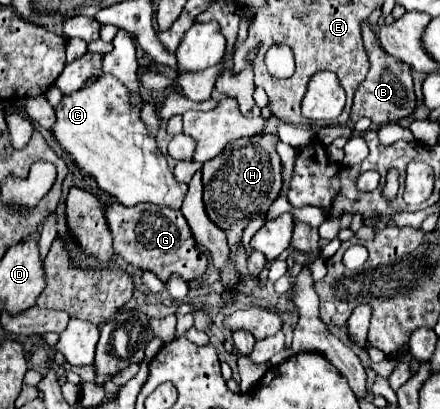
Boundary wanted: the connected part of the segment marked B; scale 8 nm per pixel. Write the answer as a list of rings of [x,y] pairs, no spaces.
[[[363,20],[363,24],[361,24],[361,38],[363,38],[363,46],[367,50],[371,66],[369,66],[367,78],[355,92],[355,100],[353,100],[353,108],[351,108],[351,122],[357,122],[359,118],[365,116],[375,126],[383,126],[383,124],[393,124],[393,122],[397,124],[399,120],[409,118],[417,106],[411,68],[381,50],[375,32],[369,26],[369,20]]]

